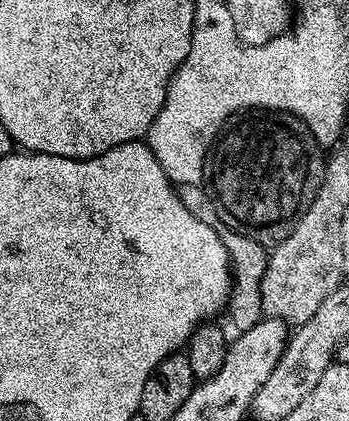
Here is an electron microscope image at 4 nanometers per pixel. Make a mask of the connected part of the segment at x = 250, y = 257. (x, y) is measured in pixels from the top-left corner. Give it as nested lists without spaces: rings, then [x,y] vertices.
[[[185,184],[179,189],[179,193],[180,200],[186,206],[186,210],[190,210],[190,214],[195,216],[200,216],[202,212],[200,208],[204,208],[208,204],[208,209],[202,212],[202,218],[215,232],[220,233],[228,251],[228,258],[232,262],[232,293],[228,296],[226,317],[228,316],[229,322],[236,327],[235,331],[237,333],[250,330],[250,326],[257,324],[264,316],[260,287],[262,286],[264,271],[268,265],[269,249],[246,234],[235,232],[233,228],[225,228],[224,223],[220,221],[220,213],[216,211],[215,207],[209,206],[210,192],[207,187],[199,184]]]

